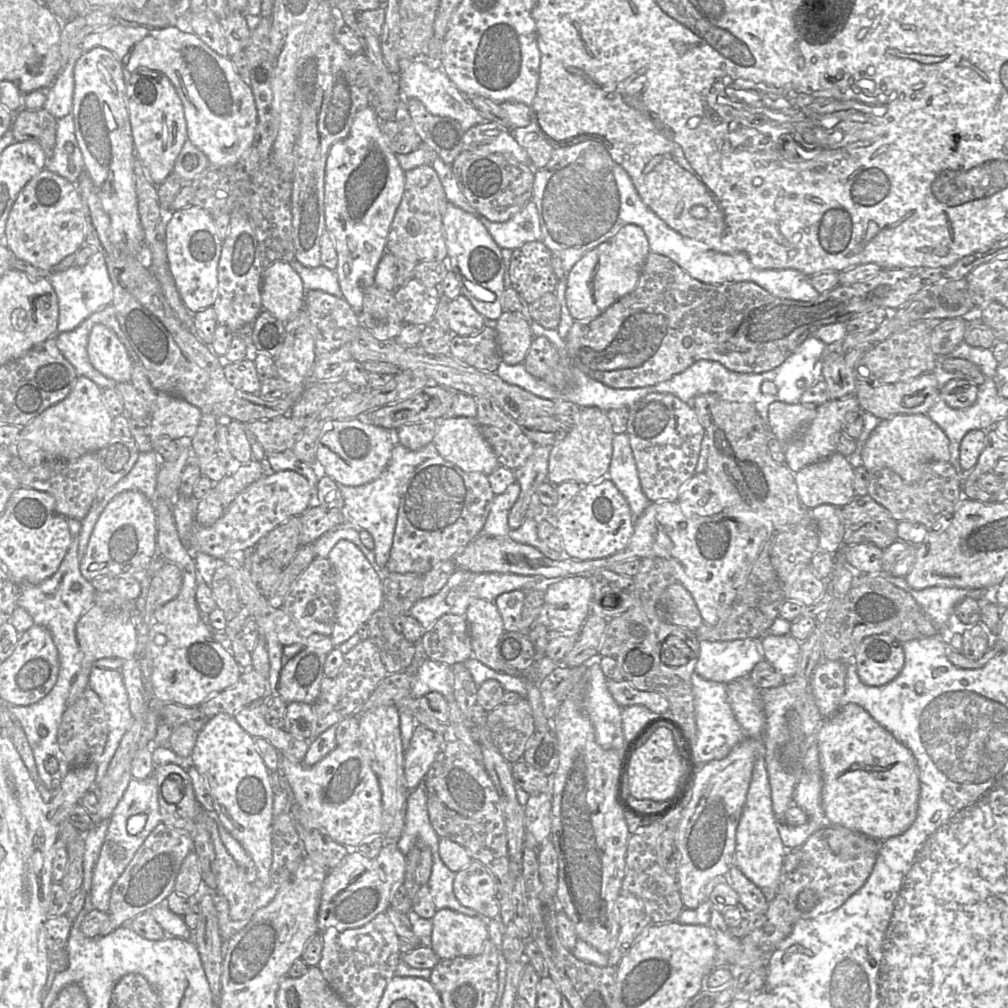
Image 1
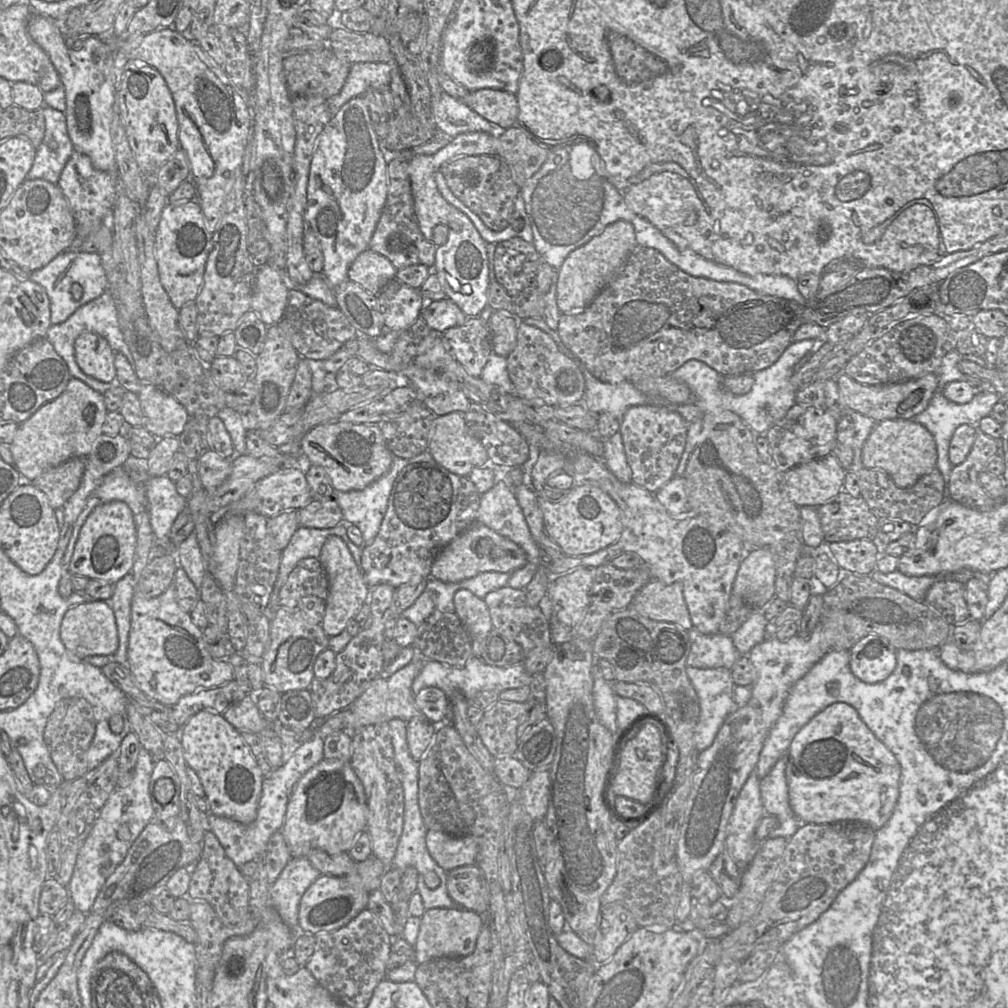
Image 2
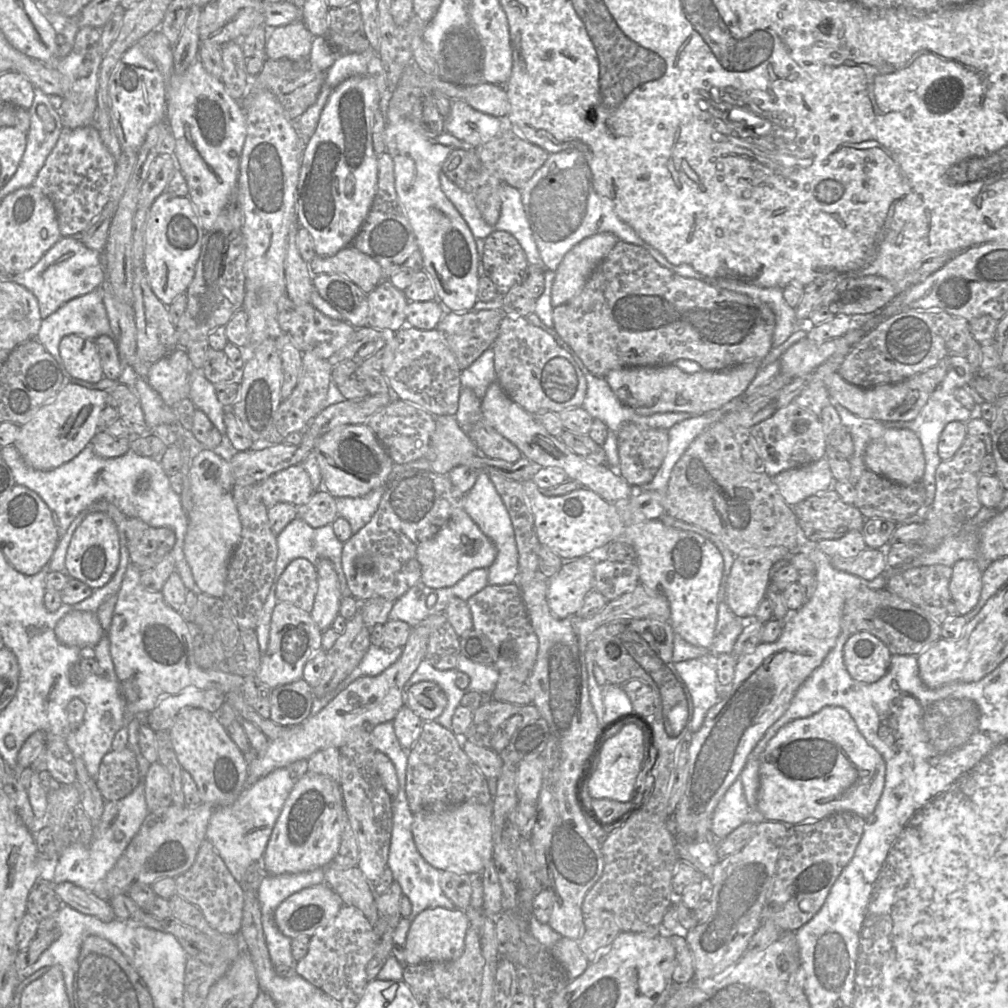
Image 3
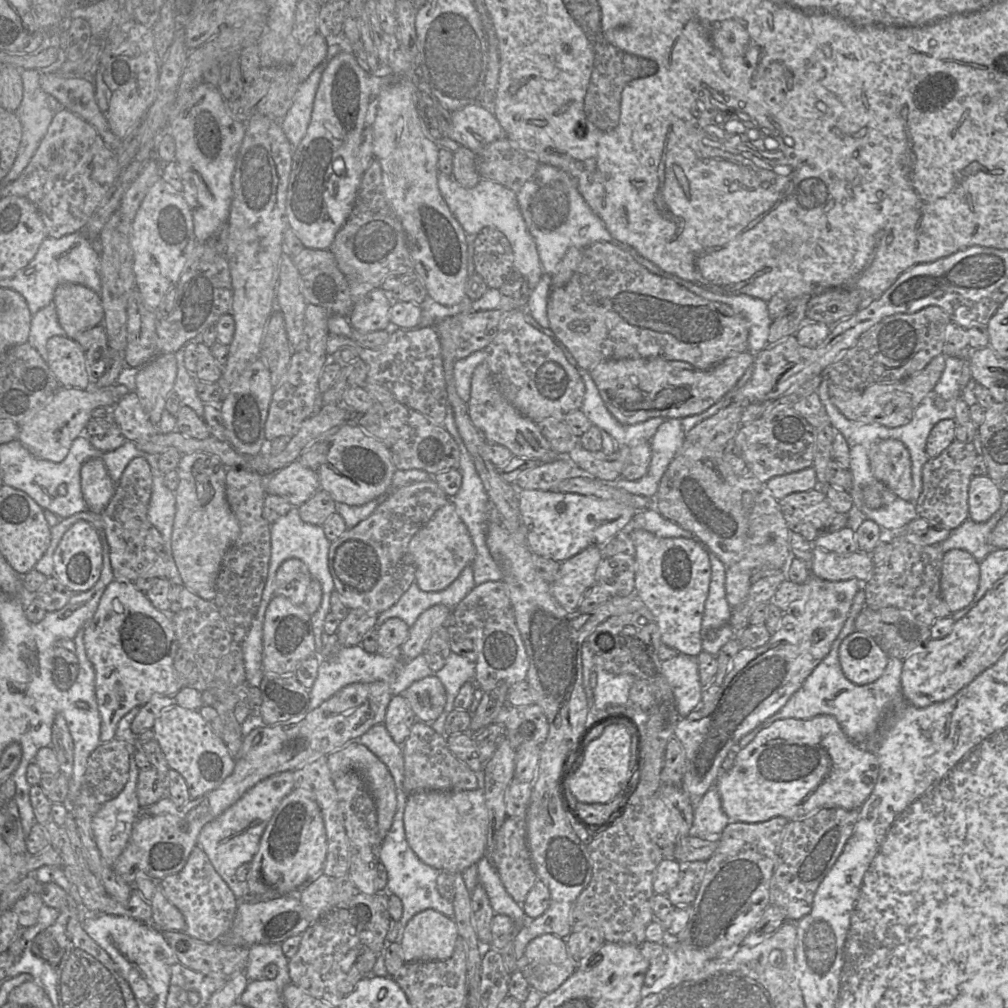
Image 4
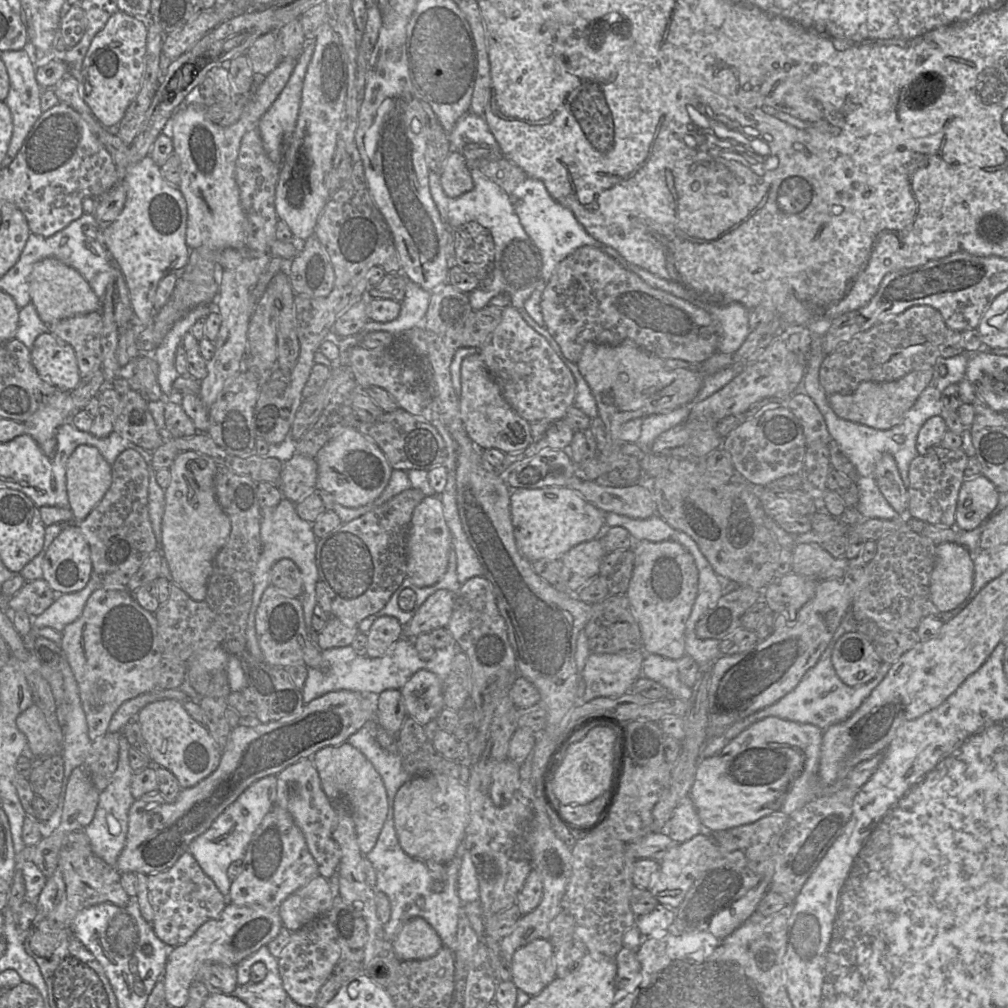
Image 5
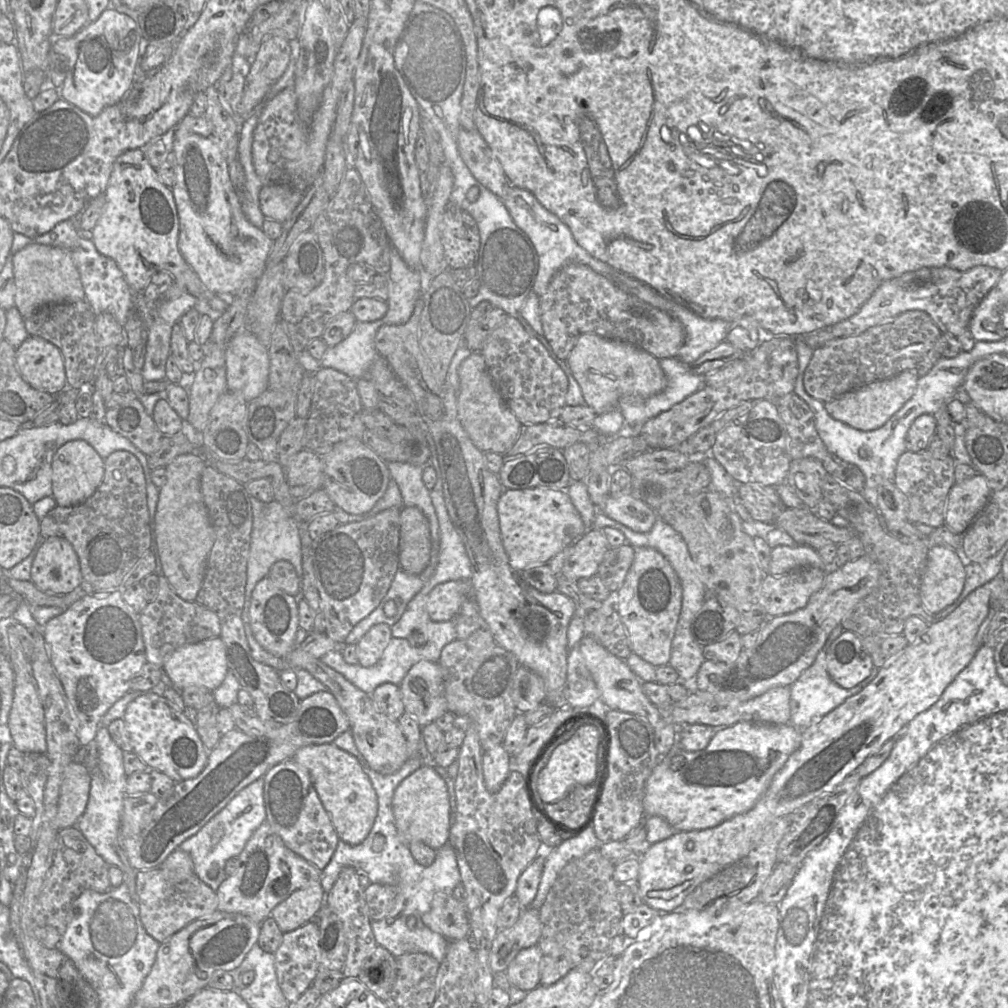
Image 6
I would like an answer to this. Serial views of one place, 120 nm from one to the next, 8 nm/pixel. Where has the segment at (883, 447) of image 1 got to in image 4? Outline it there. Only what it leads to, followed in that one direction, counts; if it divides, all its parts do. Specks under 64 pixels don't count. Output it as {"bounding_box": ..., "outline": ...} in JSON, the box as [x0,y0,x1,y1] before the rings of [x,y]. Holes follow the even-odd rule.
{"bounding_box":[869,439,913,500],"outline":[[[886,439],[869,452],[872,472],[878,481],[903,500],[910,500],[913,478],[908,448],[898,439]]]}

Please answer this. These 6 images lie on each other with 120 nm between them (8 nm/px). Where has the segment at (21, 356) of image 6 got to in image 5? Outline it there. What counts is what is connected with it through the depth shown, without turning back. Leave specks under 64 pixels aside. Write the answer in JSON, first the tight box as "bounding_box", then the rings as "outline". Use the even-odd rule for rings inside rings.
{"bounding_box":[30,332,80,391],"outline":[[[49,332],[40,334],[30,355],[38,374],[57,390],[72,391],[80,384],[75,351],[57,336]]]}

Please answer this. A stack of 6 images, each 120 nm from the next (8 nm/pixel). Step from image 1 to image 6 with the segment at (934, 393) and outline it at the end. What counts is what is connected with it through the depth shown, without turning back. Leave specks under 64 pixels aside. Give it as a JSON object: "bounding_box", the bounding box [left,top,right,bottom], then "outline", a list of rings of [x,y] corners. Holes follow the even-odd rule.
{"bounding_box":[825,371,919,431],"outline":[[[903,371],[891,378],[854,389],[825,402],[827,413],[842,423],[858,430],[871,431],[882,427],[915,393],[919,376]]]}

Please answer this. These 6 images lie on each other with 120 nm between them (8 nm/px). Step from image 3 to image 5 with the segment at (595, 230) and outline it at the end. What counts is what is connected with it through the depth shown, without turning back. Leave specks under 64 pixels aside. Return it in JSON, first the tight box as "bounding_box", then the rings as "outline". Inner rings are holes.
{"bounding_box":[509,176,603,328],"outline":[[[527,176],[517,185],[509,197],[524,231],[538,248],[541,255],[542,282],[539,283],[525,302],[524,311],[539,326],[545,328],[540,306],[541,296],[558,264],[579,247],[592,246],[602,249],[603,243],[588,234],[573,212],[555,201],[547,191],[544,183],[539,179]]]}

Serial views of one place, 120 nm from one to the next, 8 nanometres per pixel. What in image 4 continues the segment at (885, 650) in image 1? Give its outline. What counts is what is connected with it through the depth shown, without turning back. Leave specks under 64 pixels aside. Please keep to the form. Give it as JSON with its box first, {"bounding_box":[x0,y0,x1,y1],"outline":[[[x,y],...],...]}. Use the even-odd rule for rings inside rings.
{"bounding_box":[839,631,888,685],"outline":[[[854,631],[840,644],[839,661],[850,682],[867,685],[881,677],[888,656],[869,634]]]}

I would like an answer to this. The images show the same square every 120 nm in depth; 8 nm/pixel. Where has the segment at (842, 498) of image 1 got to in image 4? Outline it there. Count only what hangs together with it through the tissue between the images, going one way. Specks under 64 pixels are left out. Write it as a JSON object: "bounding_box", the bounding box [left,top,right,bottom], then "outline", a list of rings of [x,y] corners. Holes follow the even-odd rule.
{"bounding_box":[766,467,818,500],"outline":[[[813,467],[775,476],[766,482],[766,487],[777,500],[791,493],[816,489],[818,481]]]}

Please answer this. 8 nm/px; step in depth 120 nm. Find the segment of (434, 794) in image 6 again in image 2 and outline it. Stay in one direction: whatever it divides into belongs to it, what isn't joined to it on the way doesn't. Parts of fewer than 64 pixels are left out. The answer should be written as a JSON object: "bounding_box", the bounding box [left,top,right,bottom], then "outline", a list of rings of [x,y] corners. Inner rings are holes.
{"bounding_box":[426,830,478,872],"outline":[[[428,830],[426,847],[436,863],[449,872],[457,867],[475,864],[478,846],[472,837],[455,837],[443,832]]]}

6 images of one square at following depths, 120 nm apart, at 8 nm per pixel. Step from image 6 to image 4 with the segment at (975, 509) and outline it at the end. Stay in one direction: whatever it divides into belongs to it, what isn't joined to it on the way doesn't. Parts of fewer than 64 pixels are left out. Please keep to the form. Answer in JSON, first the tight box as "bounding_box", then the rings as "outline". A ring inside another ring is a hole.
{"bounding_box":[969,476,1002,521],"outline":[[[973,476],[969,484],[969,519],[988,521],[1000,508],[1002,491],[988,476]]]}

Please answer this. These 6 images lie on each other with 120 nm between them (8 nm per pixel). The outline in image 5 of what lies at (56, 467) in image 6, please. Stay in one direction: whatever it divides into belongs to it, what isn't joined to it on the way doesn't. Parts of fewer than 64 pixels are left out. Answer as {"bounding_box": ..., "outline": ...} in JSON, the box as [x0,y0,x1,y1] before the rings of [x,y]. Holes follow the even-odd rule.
{"bounding_box":[66,445,111,521],"outline":[[[90,445],[76,447],[66,464],[69,509],[75,521],[88,516],[102,500],[111,481],[111,465],[97,448]]]}

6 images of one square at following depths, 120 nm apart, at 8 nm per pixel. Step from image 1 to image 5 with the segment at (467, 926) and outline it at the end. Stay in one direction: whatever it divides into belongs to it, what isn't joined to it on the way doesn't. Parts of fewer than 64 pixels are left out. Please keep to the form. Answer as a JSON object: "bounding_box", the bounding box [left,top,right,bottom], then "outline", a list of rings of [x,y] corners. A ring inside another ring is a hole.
{"bounding_box":[392,917,443,961],"outline":[[[421,917],[408,921],[392,943],[401,961],[432,957],[443,947],[437,932]]]}

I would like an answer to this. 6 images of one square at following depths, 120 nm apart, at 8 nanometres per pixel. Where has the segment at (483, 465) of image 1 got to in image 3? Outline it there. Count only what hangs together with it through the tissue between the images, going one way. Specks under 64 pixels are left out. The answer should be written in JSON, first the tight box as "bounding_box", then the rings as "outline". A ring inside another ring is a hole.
{"bounding_box":[431,415,479,475],"outline":[[[439,415],[432,436],[435,459],[431,462],[434,472],[448,475],[455,467],[466,465],[467,460],[479,452],[473,440],[459,426],[455,415]]]}

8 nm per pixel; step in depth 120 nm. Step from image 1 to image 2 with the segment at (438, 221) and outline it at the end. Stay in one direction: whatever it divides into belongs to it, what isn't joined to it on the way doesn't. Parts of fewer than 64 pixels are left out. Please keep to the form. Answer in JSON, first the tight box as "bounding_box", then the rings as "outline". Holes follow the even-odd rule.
{"bounding_box":[369,159,437,269],"outline":[[[393,159],[387,164],[388,191],[386,203],[369,243],[369,249],[388,258],[397,269],[422,264],[432,268],[437,246],[422,234],[414,208],[408,161]]]}

